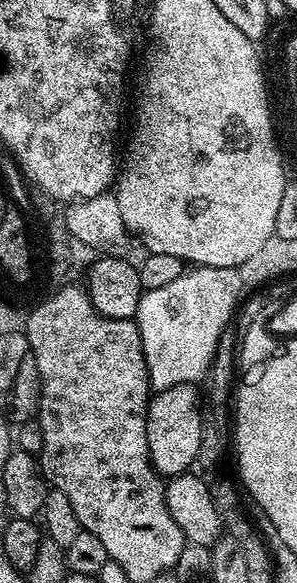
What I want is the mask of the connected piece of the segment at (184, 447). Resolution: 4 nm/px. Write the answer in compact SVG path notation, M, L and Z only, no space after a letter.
M184 384L178 386L168 387L167 389L159 389L150 398L150 405L146 409L146 434L148 435L148 451L150 452L150 462L154 465L155 471L158 472L163 478L169 479L177 476L179 473L185 473L191 468L196 459L196 455L200 451L202 442L204 440L204 434L202 434L202 409L198 406L198 397L200 401L200 393L197 393L193 384Z

